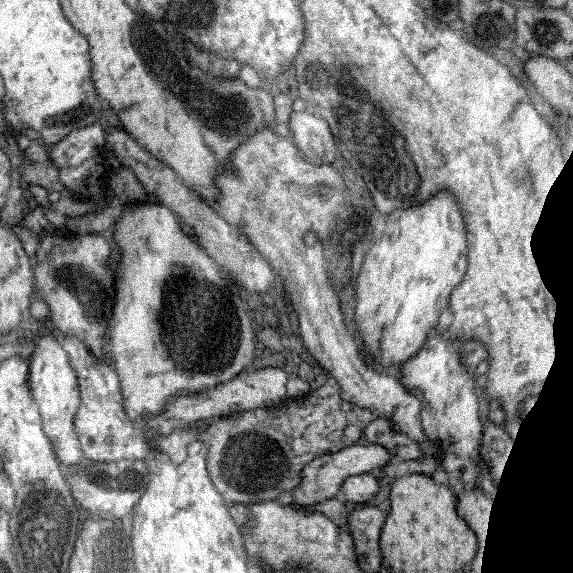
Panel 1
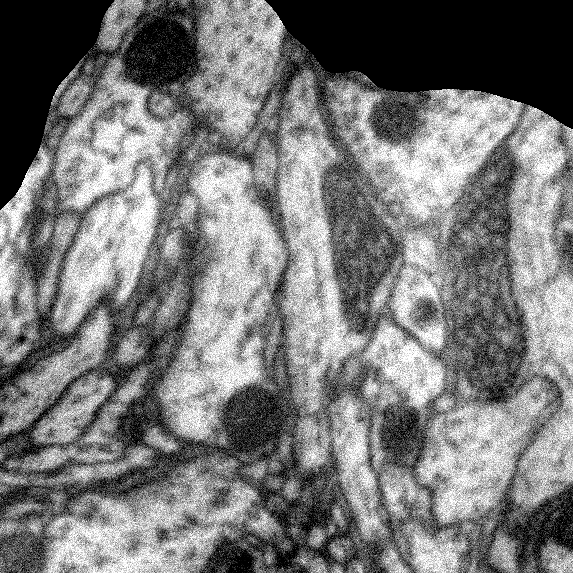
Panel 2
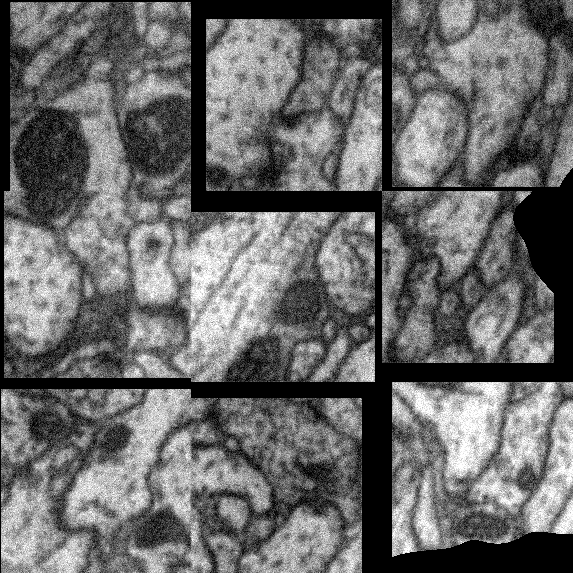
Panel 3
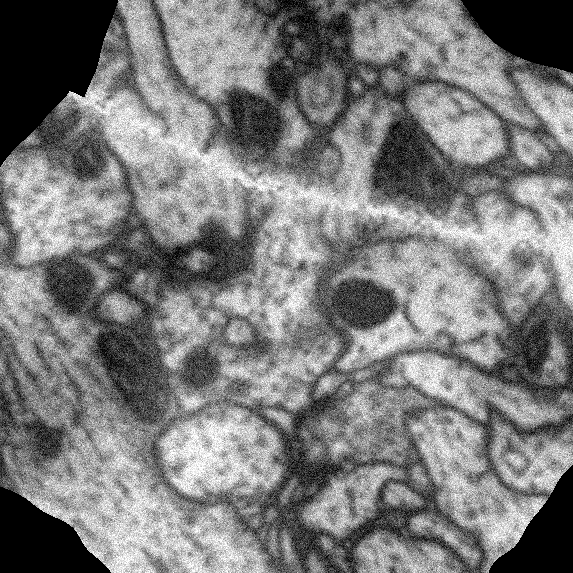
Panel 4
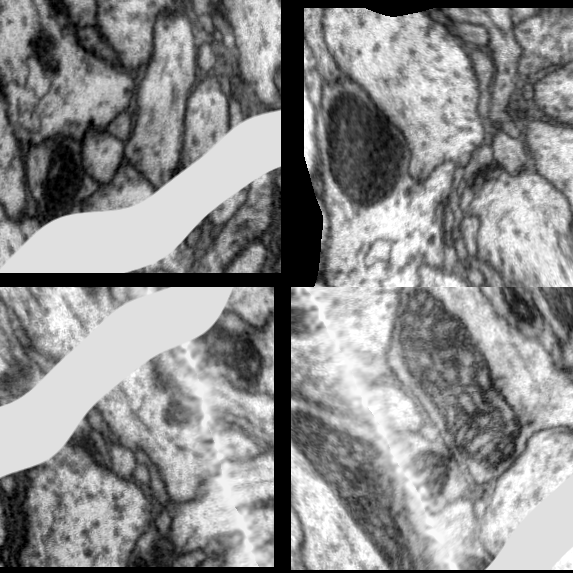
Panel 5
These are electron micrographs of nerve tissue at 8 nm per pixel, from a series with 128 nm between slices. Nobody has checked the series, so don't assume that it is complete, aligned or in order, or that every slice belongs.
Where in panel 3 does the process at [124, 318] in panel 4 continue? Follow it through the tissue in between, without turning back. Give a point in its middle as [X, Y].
[309, 353]

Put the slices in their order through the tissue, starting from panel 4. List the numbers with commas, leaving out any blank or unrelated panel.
4, 3, 1, 2, 5

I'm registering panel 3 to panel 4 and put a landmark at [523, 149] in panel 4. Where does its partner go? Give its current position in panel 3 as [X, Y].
[394, 206]

